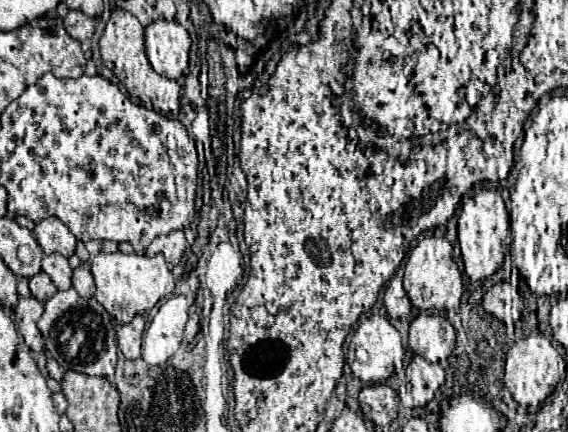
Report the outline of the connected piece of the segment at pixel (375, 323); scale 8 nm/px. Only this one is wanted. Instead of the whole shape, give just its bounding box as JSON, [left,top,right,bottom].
[346,314,405,382]

